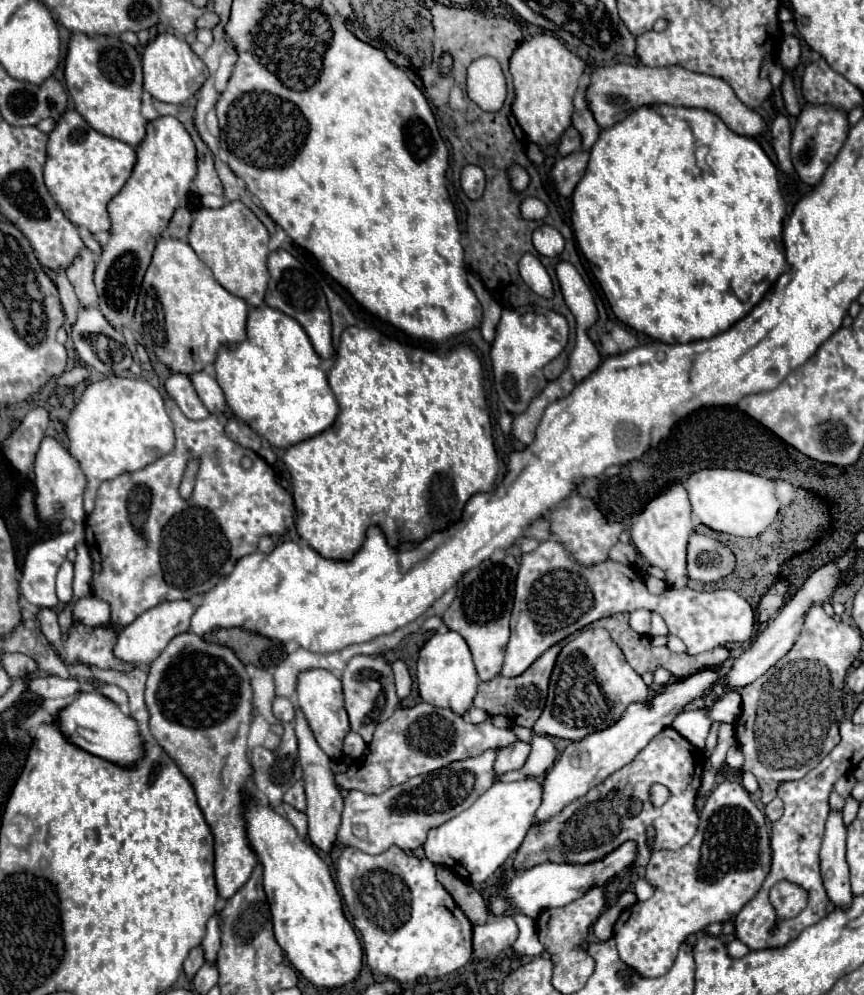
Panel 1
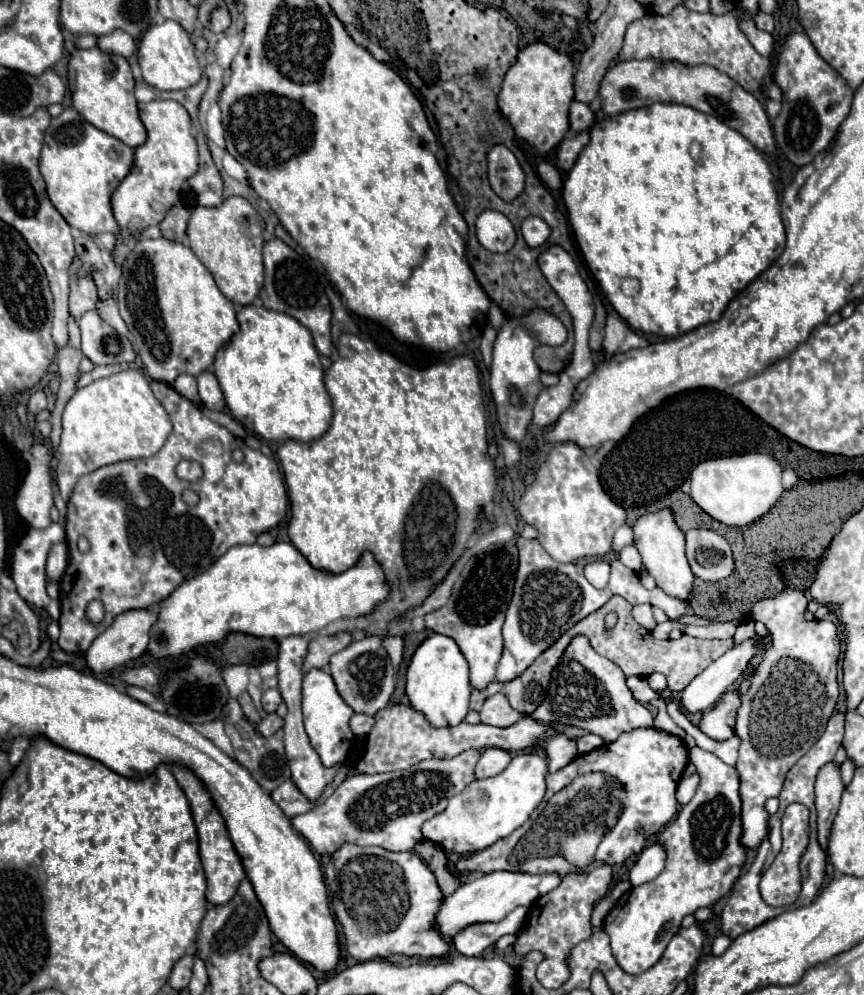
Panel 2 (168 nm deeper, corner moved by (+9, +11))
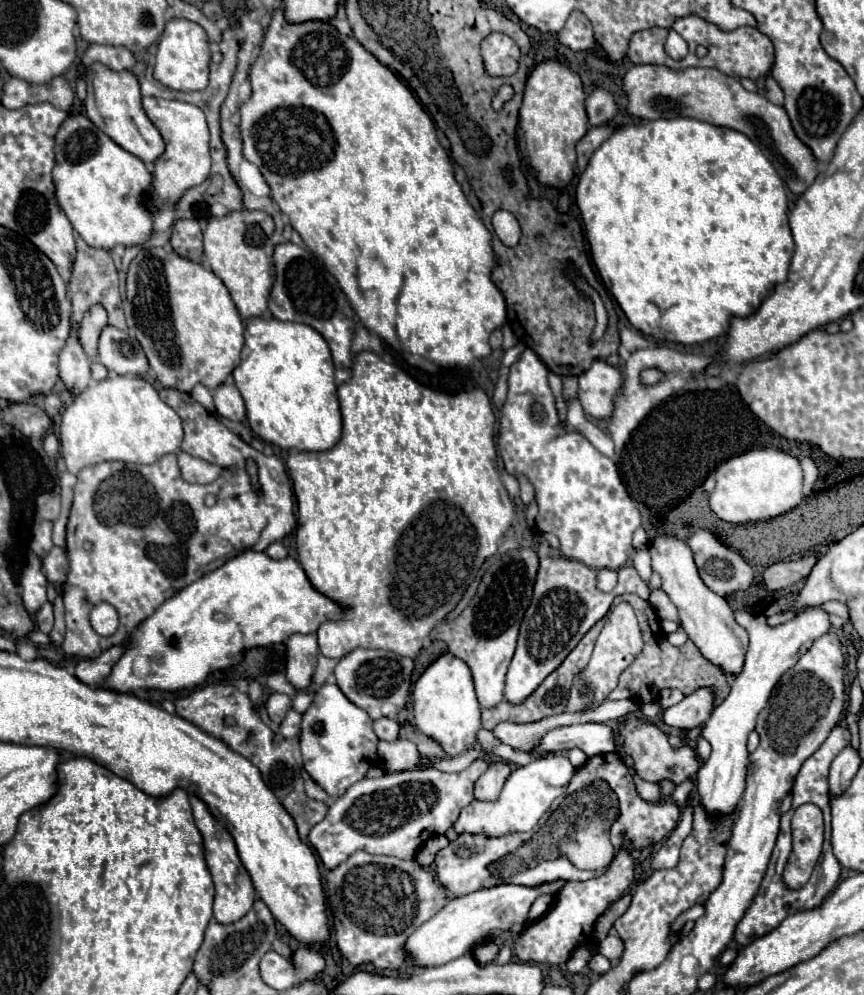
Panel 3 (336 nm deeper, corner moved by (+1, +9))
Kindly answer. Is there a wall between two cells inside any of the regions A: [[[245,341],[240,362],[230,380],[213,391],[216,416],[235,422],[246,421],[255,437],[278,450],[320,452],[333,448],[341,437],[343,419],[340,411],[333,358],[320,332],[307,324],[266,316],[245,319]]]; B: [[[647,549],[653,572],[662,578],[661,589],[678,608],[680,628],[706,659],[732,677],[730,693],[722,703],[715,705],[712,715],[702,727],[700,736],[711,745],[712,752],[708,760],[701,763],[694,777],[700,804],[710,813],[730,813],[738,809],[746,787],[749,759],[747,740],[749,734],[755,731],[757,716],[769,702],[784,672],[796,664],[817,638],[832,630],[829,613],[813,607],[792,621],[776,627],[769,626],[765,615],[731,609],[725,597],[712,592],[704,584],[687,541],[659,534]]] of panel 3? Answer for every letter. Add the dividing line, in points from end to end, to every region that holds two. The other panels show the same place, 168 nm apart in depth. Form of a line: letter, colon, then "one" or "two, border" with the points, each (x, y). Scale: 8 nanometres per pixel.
A: two, border (231, 380), (243, 399), (246, 420)
B: two, border (734, 610), (732, 612), (735, 621), (748, 635), (748, 645), (743, 665), (732, 677)

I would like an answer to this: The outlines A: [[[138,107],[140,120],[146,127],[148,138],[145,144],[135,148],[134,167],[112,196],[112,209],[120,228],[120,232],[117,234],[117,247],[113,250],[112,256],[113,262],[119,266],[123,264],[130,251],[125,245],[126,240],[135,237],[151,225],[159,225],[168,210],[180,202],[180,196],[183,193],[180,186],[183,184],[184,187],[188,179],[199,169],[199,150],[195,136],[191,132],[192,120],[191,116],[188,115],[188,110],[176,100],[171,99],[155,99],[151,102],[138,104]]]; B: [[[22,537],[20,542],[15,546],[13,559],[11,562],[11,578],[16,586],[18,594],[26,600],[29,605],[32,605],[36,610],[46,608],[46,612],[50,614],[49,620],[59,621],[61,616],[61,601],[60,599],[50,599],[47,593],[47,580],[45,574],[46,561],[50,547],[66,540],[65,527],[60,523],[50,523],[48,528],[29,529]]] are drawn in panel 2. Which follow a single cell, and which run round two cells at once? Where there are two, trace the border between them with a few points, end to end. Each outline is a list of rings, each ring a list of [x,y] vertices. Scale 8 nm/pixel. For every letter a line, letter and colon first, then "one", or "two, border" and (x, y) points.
A: one
B: one

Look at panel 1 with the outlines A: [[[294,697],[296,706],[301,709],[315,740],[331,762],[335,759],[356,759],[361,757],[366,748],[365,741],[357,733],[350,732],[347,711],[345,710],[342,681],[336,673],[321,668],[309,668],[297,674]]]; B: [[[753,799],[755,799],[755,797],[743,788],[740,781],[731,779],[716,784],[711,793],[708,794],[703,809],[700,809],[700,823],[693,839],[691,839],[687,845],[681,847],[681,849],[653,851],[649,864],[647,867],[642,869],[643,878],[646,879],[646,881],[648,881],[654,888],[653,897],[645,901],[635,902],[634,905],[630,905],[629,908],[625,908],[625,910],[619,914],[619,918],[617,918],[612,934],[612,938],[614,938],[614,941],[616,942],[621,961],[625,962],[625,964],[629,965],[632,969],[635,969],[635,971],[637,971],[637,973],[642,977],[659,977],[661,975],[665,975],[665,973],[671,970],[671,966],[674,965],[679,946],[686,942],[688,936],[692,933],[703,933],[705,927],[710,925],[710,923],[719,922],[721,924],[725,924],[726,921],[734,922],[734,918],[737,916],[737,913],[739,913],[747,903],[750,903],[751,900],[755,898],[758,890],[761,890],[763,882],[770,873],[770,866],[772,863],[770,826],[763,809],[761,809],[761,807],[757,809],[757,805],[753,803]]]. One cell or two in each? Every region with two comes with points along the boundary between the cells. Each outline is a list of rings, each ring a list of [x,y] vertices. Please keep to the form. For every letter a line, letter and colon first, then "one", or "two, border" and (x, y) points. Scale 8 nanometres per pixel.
A: two, border (350, 732), (342, 740), (341, 752), (345, 758)
B: one

